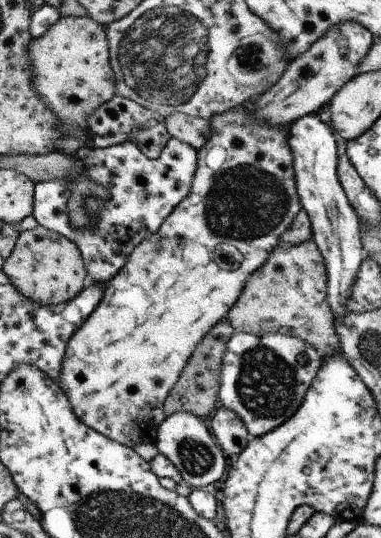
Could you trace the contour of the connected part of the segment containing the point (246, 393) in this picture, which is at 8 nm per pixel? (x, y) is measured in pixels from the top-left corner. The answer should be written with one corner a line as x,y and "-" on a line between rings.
275,331
263,335
236,332
229,340
222,359
219,405
234,411
245,423
251,437
263,437
297,413
297,409
301,407
307,390
311,387
321,367
321,361
323,361
323,356
319,355
312,345
298,337
279,334

